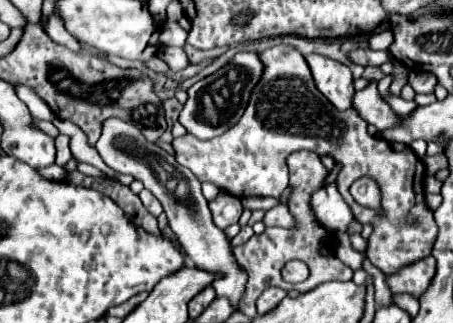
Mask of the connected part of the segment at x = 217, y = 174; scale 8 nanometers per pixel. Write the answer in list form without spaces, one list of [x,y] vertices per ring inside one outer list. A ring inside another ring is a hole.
[[[285,44],[273,46],[265,52],[261,52],[261,60],[265,64],[265,74],[263,74],[261,82],[255,86],[249,106],[247,106],[245,114],[241,116],[241,120],[237,122],[237,126],[227,130],[223,136],[213,138],[213,140],[205,140],[205,142],[193,138],[191,134],[187,134],[183,138],[175,138],[173,148],[175,148],[177,162],[183,164],[185,168],[189,168],[201,182],[211,182],[231,196],[237,196],[237,198],[249,198],[249,196],[280,198],[283,190],[289,184],[286,159],[291,152],[305,148],[305,150],[315,150],[321,156],[323,154],[331,156],[337,164],[341,164],[335,184],[337,184],[337,190],[341,192],[343,200],[349,204],[353,218],[357,218],[357,222],[361,222],[361,224],[372,224],[374,227],[373,233],[367,240],[365,256],[379,270],[383,270],[387,276],[409,266],[411,262],[419,262],[421,258],[427,258],[431,254],[433,242],[437,238],[437,224],[433,220],[433,210],[425,202],[425,188],[423,188],[425,166],[423,166],[421,158],[417,158],[409,146],[391,144],[387,140],[369,136],[367,124],[361,120],[361,116],[353,108],[351,108],[351,114],[339,112],[315,88],[315,82],[313,82],[313,76],[309,72],[305,58],[293,46],[285,46]],[[361,176],[369,176],[379,184],[381,196],[383,196],[383,200],[381,200],[383,216],[379,216],[377,210],[363,208],[363,206],[355,204],[355,200],[351,198],[349,186]]]

